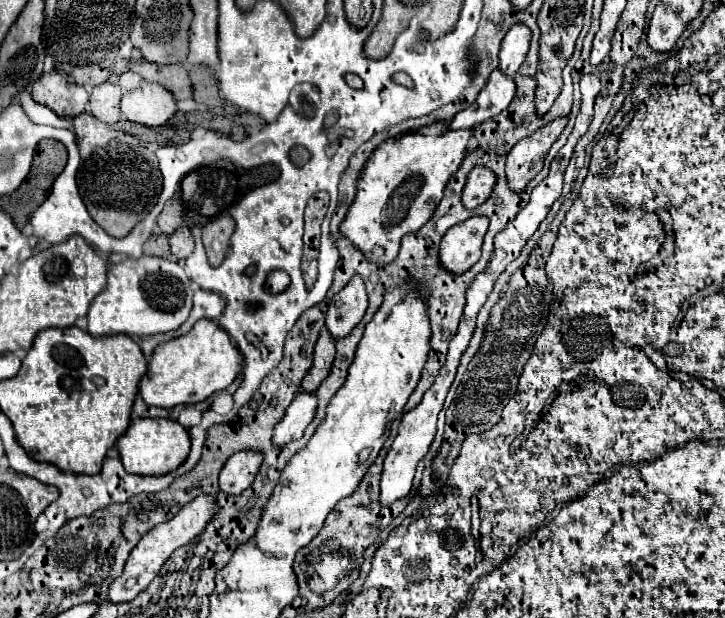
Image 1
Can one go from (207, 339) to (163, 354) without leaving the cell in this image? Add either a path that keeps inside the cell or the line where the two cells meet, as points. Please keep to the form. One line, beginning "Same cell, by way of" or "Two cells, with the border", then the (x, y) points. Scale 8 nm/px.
Same cell, by way of (179, 358)

